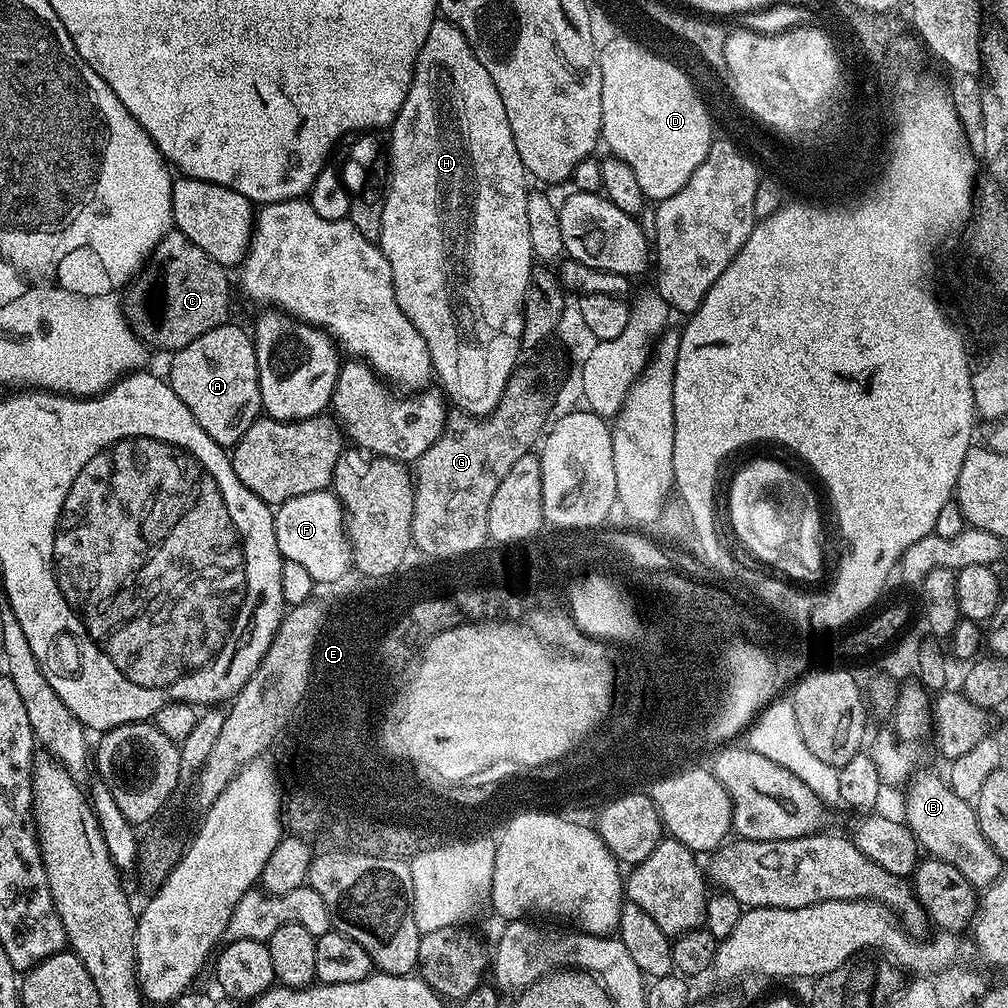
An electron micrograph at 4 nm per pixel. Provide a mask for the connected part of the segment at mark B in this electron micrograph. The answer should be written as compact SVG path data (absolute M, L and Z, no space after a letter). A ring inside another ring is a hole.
M928 772L925 776L919 776L903 789L904 823L929 857L950 862L950 866L954 866L954 870L958 870L962 878L969 880L973 888L987 888L1000 877L1002 861L982 834L975 807L969 801L958 798L943 775L935 776Z

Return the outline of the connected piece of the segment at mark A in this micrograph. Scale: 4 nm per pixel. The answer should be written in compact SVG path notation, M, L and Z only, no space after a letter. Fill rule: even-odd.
M225 322L214 330L206 330L206 334L194 338L190 346L182 346L171 353L172 365L166 373L174 394L182 398L182 406L190 410L198 426L225 450L238 443L262 412L253 337L232 323Z

